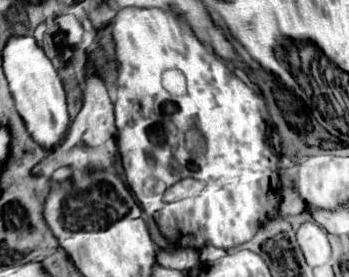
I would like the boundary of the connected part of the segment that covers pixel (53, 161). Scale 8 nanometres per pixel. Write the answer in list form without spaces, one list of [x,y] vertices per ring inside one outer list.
[[[85,61],[83,63],[83,73],[85,73],[85,85],[83,85],[83,107],[77,113],[73,125],[71,125],[71,133],[67,137],[67,141],[55,149],[55,153],[51,153],[49,157],[45,157],[43,161],[39,161],[33,167],[33,175],[35,177],[49,177],[55,169],[67,165],[73,169],[83,169],[83,163],[91,169],[97,169],[97,157],[99,157],[99,169],[105,169],[113,163],[115,151],[117,151],[117,127],[115,127],[115,115],[113,115],[113,103],[107,95],[107,87],[103,83],[103,79],[97,75],[95,63],[93,61]]]

